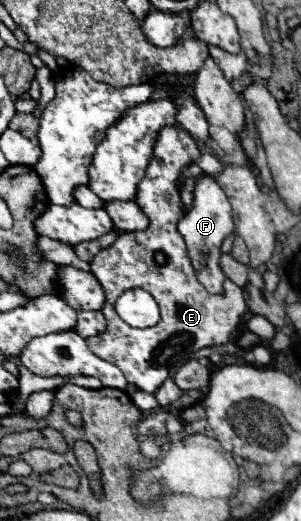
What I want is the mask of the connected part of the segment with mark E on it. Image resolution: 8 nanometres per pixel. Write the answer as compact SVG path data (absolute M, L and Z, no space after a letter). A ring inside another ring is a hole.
M181 126L163 128L155 144L153 160L145 178L139 182L135 196L137 206L151 220L149 228L141 232L123 232L111 248L101 250L91 262L91 272L103 286L107 298L103 306L107 332L89 338L87 344L95 356L115 364L127 382L137 384L139 390L149 394L153 394L167 380L173 366L187 360L197 350L225 344L247 310L243 288L235 286L231 280L225 282L225 294L221 296L213 296L203 288L187 256L185 240L177 230L177 222L185 216L179 196L179 176L183 168L199 158L199 154L201 150L197 142ZM133 288L147 290L159 304L161 320L149 330L129 330L129 326L115 312L115 300L125 290Z

